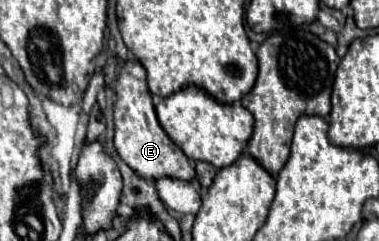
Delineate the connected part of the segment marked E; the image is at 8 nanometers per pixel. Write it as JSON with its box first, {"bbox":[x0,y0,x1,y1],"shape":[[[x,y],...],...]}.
{"bbox":[114,61,196,181],"shape":[[[138,61],[122,65],[114,91],[116,91],[114,147],[118,155],[122,157],[122,161],[128,163],[136,175],[148,181],[156,181],[160,179],[160,175],[168,175],[168,177],[182,179],[182,181],[192,181],[196,173],[190,167],[188,157],[182,153],[182,149],[176,143],[170,141],[170,137],[164,133],[164,129],[158,123],[152,97],[148,91],[148,83],[146,83],[146,69]]]}

